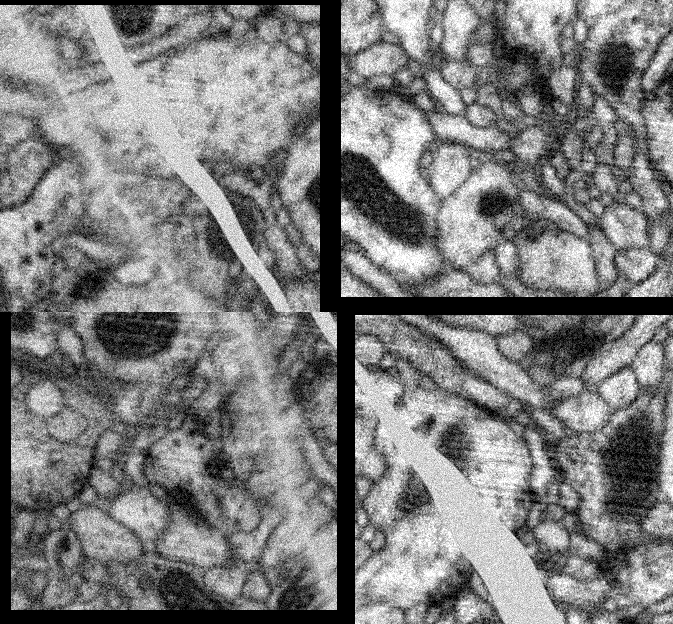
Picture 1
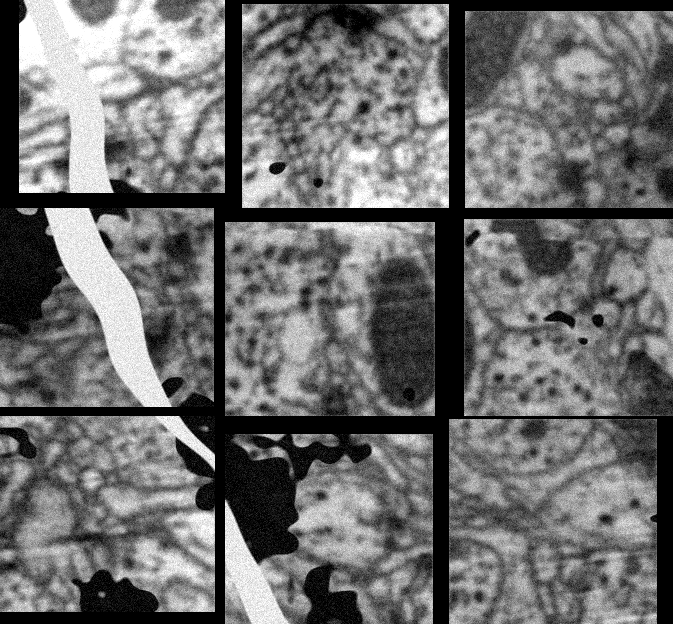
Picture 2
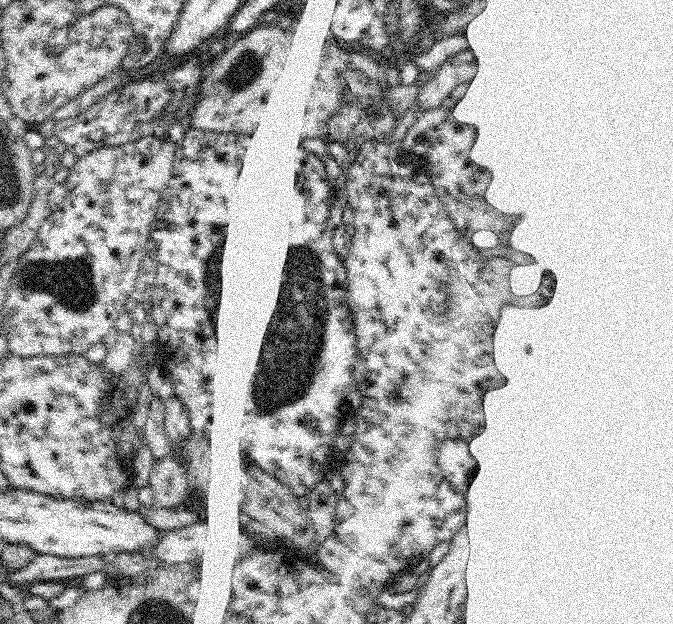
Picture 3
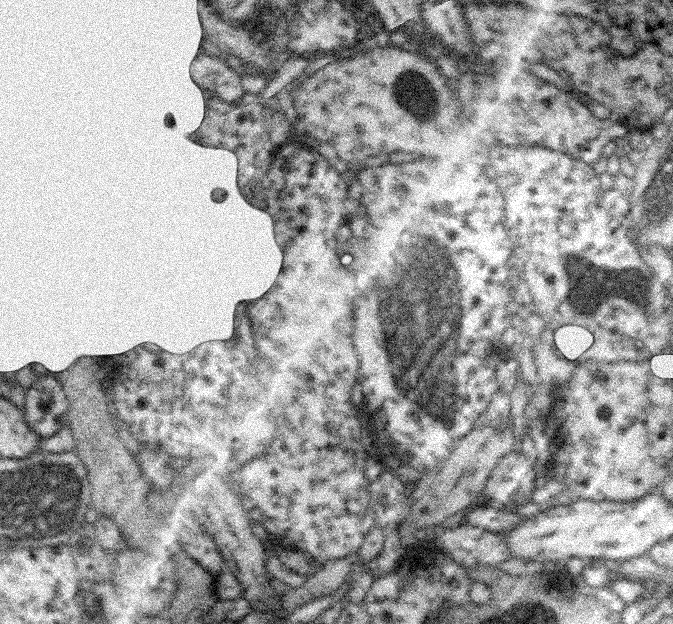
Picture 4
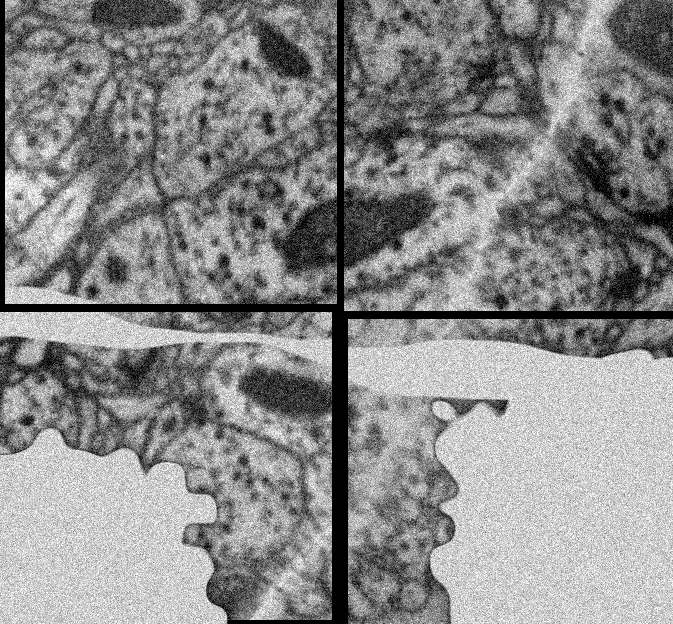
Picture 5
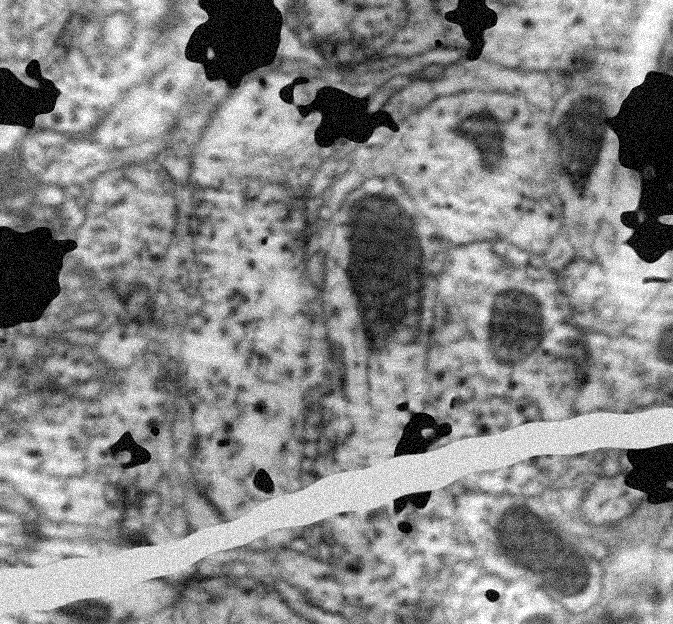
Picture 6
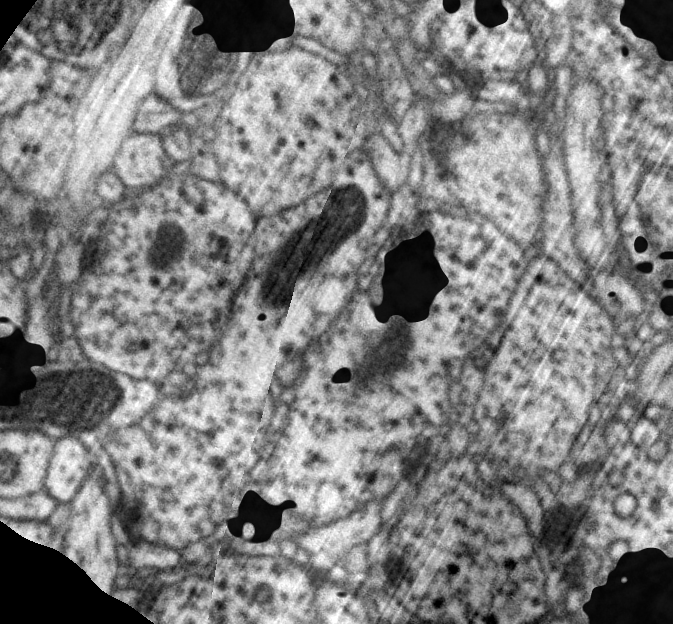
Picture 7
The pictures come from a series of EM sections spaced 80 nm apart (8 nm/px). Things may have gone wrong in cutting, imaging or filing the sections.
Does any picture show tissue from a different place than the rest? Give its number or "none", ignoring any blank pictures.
1

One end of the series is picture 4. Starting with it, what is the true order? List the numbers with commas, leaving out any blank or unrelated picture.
4, 3, 5, 7, 2, 6

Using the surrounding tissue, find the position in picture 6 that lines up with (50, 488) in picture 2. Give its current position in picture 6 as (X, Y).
(13, 195)

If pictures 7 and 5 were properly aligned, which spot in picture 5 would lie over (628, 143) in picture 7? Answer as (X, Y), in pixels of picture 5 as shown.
(23, 198)

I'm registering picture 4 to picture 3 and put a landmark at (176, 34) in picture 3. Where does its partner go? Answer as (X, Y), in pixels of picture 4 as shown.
(490, 60)

